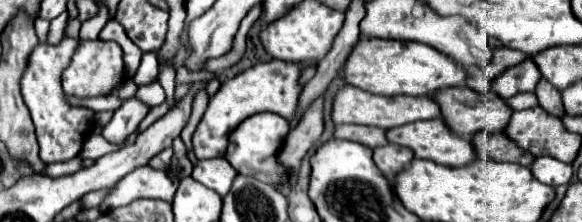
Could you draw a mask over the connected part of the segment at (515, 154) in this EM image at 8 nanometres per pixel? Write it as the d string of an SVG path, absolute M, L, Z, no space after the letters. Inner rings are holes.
M478 133L474 137L474 145L482 157L494 161L510 161L524 167L532 167L536 159L532 153L518 147L506 133Z

